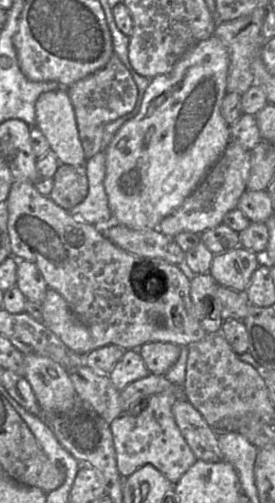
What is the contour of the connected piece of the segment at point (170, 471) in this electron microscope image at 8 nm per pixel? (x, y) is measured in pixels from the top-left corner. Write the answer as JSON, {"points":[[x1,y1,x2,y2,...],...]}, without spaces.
{"points":[[161,392,143,399,135,412,129,411,110,423,119,473,128,477,145,464,151,464,175,484,195,463,196,456,183,437,172,413,172,405,178,398,173,392]]}

